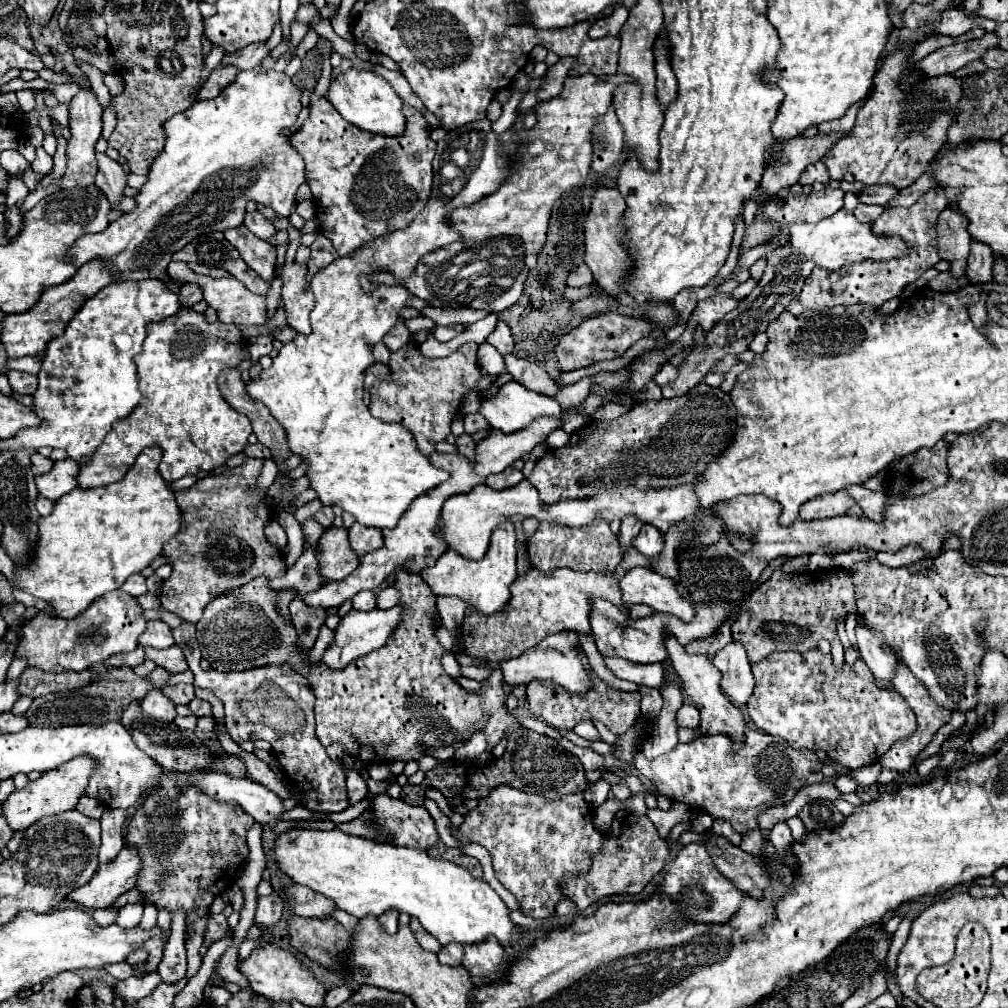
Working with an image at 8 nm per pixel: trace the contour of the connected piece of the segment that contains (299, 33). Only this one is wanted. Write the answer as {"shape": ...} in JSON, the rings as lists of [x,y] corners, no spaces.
{"shape":[[[294,20],[291,24],[291,46],[289,47],[289,51],[294,51],[295,48],[302,41],[304,36],[307,34],[309,30],[309,26],[299,23]]]}

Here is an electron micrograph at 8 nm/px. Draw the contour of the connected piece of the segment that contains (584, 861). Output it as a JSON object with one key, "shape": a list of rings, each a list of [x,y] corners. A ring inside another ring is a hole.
{"shape":[[[497,786],[465,814],[463,824],[451,834],[459,842],[477,842],[489,850],[497,880],[519,900],[523,914],[549,918],[563,898],[561,882],[569,874],[587,874],[591,858],[603,850],[603,834],[593,826],[591,808],[583,792],[547,800],[513,786]]]}

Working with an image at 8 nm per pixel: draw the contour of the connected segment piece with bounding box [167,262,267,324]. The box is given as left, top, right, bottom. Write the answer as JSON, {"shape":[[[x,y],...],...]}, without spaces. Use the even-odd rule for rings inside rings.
{"shape":[[[171,262],[167,268],[169,276],[181,282],[195,282],[203,288],[203,298],[207,300],[209,306],[213,306],[217,310],[217,316],[221,322],[229,324],[265,324],[267,322],[267,298],[253,294],[243,282],[239,282],[237,278],[211,278],[211,276],[199,276],[195,272],[189,270],[189,266],[185,262]]]}

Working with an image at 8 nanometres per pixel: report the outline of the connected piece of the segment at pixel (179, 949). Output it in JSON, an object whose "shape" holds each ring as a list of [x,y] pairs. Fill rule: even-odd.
{"shape":[[[183,911],[173,913],[171,919],[171,938],[163,952],[163,960],[157,968],[163,982],[175,984],[185,976],[187,970],[187,955],[185,947],[185,919]]]}

